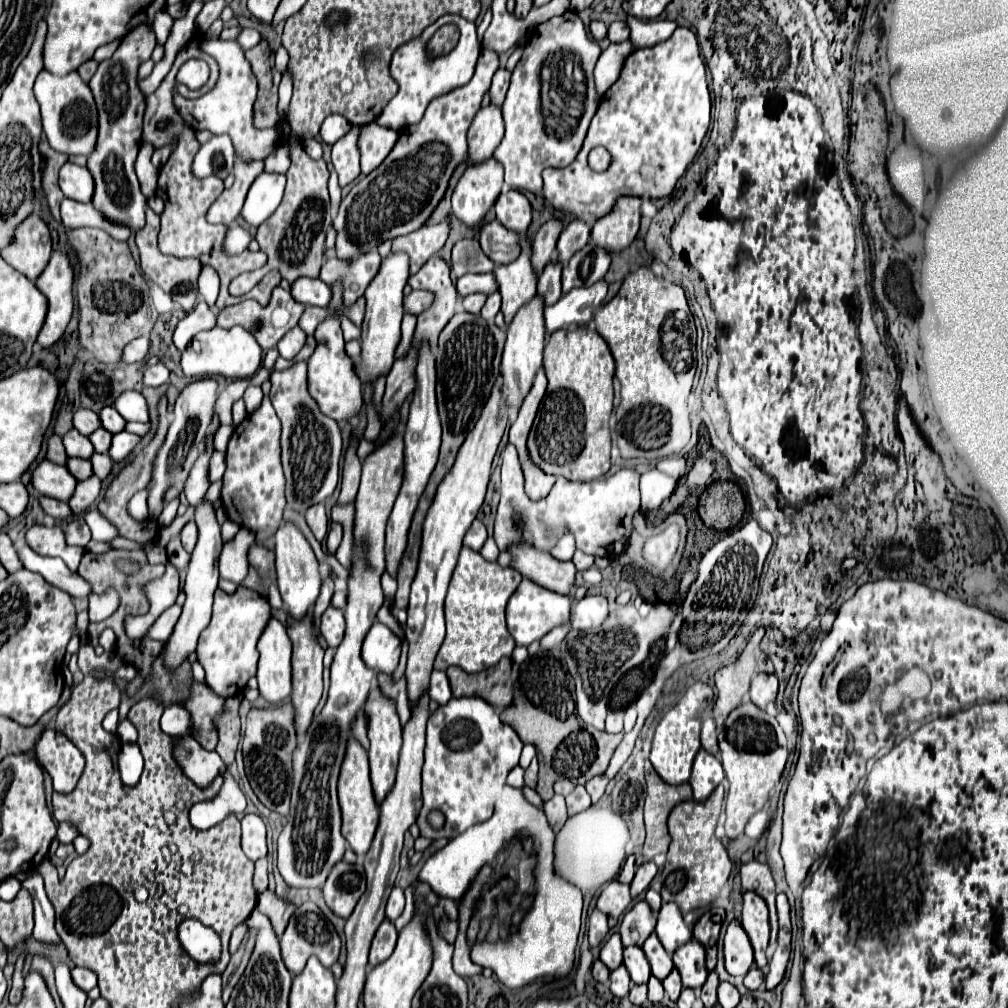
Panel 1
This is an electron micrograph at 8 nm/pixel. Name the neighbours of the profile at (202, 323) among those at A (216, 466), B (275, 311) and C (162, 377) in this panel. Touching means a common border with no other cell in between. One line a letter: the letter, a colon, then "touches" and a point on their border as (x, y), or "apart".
A: apart
B: touches (215, 317)
C: apart

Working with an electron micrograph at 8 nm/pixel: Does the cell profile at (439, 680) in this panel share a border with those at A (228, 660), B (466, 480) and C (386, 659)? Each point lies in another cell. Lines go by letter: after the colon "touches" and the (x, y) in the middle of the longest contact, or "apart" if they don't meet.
A: apart
B: touches (429, 682)
C: apart

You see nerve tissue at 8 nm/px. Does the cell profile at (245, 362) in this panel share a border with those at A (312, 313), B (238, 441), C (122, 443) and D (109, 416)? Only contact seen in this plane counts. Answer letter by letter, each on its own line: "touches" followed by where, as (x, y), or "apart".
A: apart
B: apart
C: apart
D: apart

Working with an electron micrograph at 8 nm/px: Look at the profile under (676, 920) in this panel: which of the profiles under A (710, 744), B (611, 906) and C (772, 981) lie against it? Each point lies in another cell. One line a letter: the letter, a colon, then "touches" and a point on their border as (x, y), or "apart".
A: apart
B: apart
C: apart

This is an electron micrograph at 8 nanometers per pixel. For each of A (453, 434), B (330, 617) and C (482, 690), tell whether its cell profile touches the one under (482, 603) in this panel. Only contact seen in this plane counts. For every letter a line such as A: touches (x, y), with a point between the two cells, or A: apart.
A: apart
B: apart
C: touches (477, 671)

